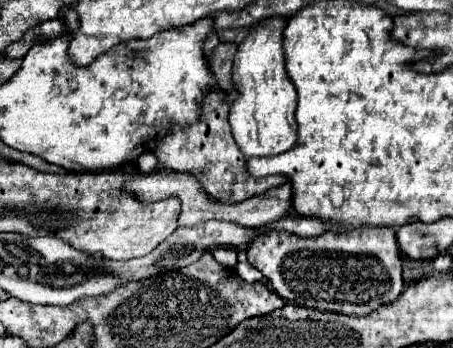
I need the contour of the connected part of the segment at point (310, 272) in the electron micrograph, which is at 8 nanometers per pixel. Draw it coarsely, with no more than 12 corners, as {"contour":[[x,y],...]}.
{"contour":[[395,228],[273,230],[247,258],[281,298],[365,316],[405,290]]}

